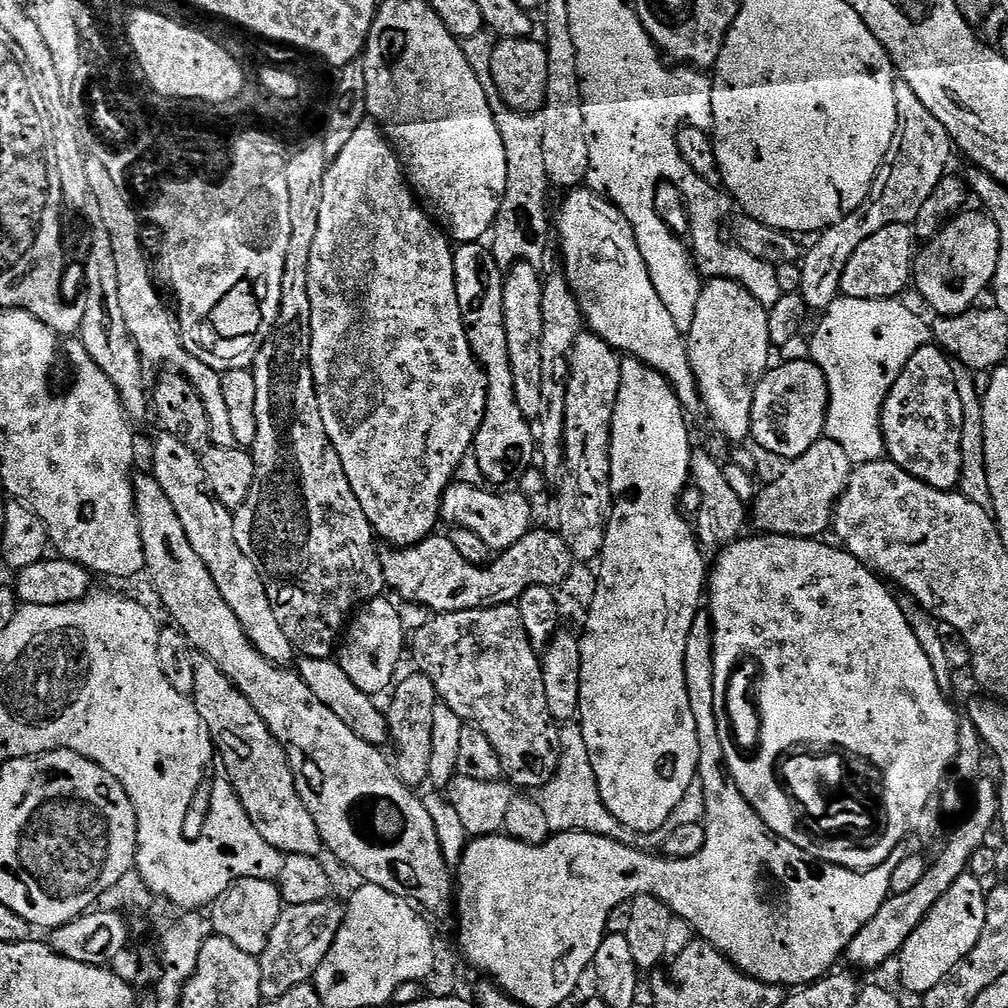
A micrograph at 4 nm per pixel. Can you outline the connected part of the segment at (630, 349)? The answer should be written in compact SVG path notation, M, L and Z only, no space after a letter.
M587 186L569 191L565 196L568 197L561 202L560 213L554 216L554 232L557 237L560 235L560 252L564 255L562 268L569 287L576 295L587 327L616 349L617 353L633 360L641 360L655 372L661 372L675 390L681 408L699 409L700 392L696 388L696 375L688 361L688 345L650 282L646 264L642 262L642 254L632 234L633 225L626 222L620 211L605 196L599 196Z

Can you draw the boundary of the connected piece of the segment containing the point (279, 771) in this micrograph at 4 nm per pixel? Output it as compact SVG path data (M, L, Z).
M197 655L193 659L193 670L194 688L190 699L212 736L215 751L224 759L224 768L232 779L231 791L258 834L281 854L319 857L322 845L318 826L314 826L314 818L298 794L296 775L288 764L284 747L276 741L266 722L262 722L258 710L250 706L215 662Z

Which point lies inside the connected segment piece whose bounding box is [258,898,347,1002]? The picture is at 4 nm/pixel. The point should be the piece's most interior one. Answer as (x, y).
(282, 966)

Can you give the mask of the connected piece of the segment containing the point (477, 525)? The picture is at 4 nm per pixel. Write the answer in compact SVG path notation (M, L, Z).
M457 482L450 484L441 500L441 517L446 522L450 521L450 524L476 534L494 552L501 552L530 530L531 501L520 490L504 496L488 491L492 490Z

